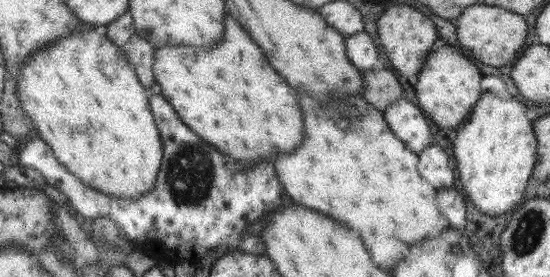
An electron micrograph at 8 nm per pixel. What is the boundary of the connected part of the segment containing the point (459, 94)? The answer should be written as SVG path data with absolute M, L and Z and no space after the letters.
M453 46L430 50L424 66L416 76L418 80L414 90L419 101L419 108L423 116L433 121L440 129L457 129L483 93L479 86L481 74Z

